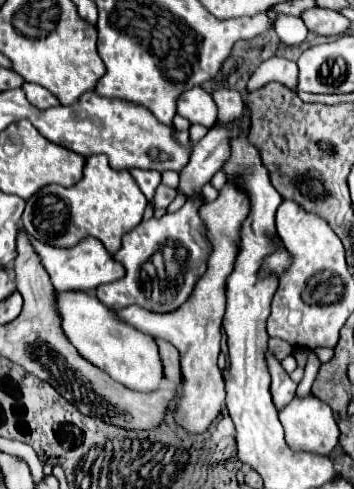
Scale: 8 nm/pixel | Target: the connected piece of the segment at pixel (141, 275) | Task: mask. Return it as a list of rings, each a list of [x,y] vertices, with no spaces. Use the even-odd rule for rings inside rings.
[[[200,192],[200,196],[196,196],[196,200],[188,200],[180,210],[170,213],[167,212],[162,218],[150,218],[150,220],[146,220],[146,222],[140,222],[132,232],[128,232],[128,234],[122,238],[122,248],[120,248],[120,252],[114,254],[114,258],[124,264],[126,276],[120,278],[120,280],[116,280],[116,282],[112,282],[112,284],[104,284],[104,286],[96,288],[96,296],[100,298],[100,302],[106,304],[108,308],[124,308],[126,304],[138,304],[138,306],[142,306],[142,308],[146,308],[146,310],[154,310],[154,312],[170,312],[170,310],[178,308],[180,304],[184,304],[184,302],[188,300],[188,296],[190,296],[196,280],[206,272],[206,260],[208,260],[210,248],[212,248],[210,242],[208,242],[208,238],[206,238],[206,234],[204,234],[204,224],[202,224],[200,214],[198,214],[200,206],[204,206],[204,194],[202,194],[202,192]],[[168,244],[174,244],[176,250],[186,250],[184,270],[182,270],[182,274],[178,274],[178,276],[168,274],[168,268],[164,268],[166,274],[160,276],[160,274],[156,272],[158,268],[150,264],[150,262],[152,262],[152,254],[156,254],[160,248],[164,248],[164,246],[168,246]]]

